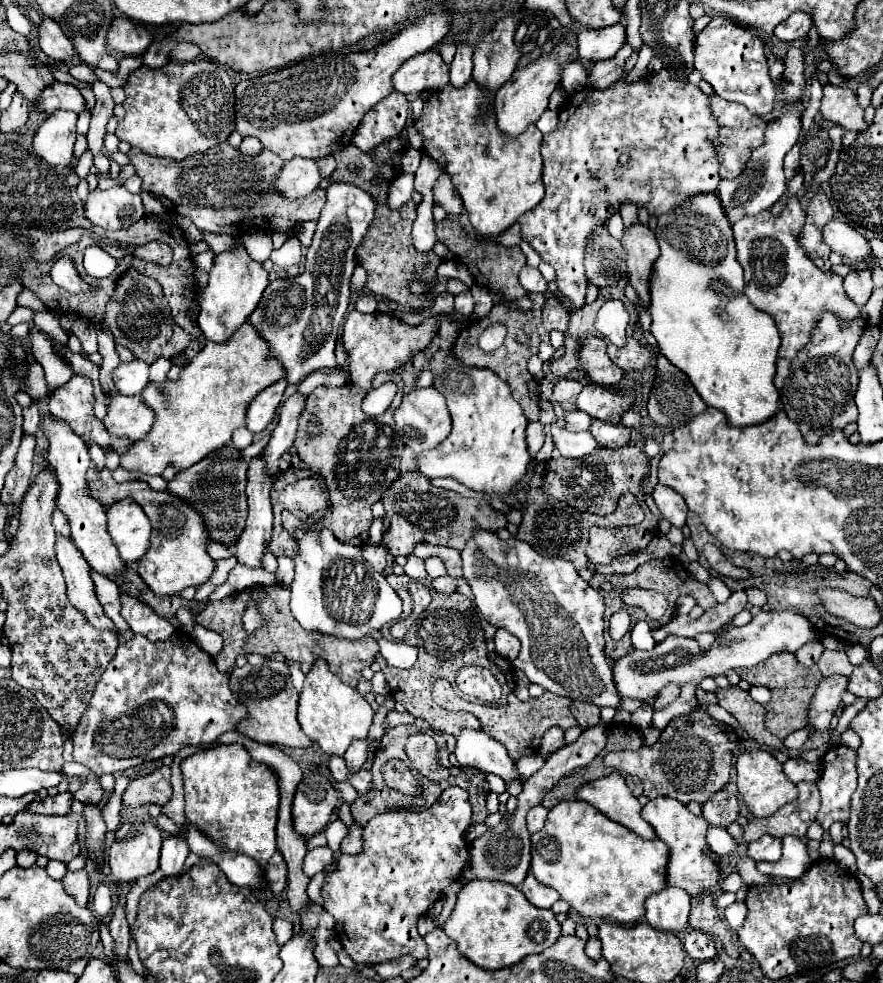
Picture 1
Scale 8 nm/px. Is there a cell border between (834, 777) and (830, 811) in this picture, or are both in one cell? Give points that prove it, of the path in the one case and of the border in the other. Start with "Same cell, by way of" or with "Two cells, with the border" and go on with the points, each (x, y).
Same cell, by way of (827, 806)

